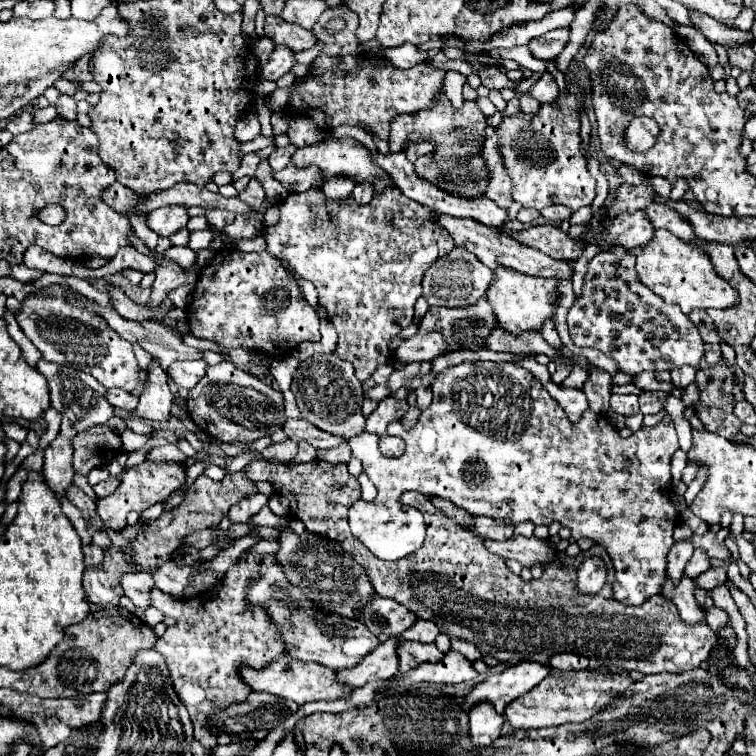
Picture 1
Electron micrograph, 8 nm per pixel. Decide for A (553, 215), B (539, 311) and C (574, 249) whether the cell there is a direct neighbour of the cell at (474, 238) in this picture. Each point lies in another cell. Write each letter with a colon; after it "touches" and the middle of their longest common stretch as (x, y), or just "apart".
A: apart
B: touches (525, 273)
C: touches (537, 250)

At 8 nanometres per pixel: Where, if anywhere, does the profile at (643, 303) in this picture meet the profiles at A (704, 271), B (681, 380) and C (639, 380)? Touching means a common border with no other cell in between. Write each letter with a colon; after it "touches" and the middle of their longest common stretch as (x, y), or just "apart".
A: touches (653, 291)
B: touches (683, 366)
C: touches (644, 371)

